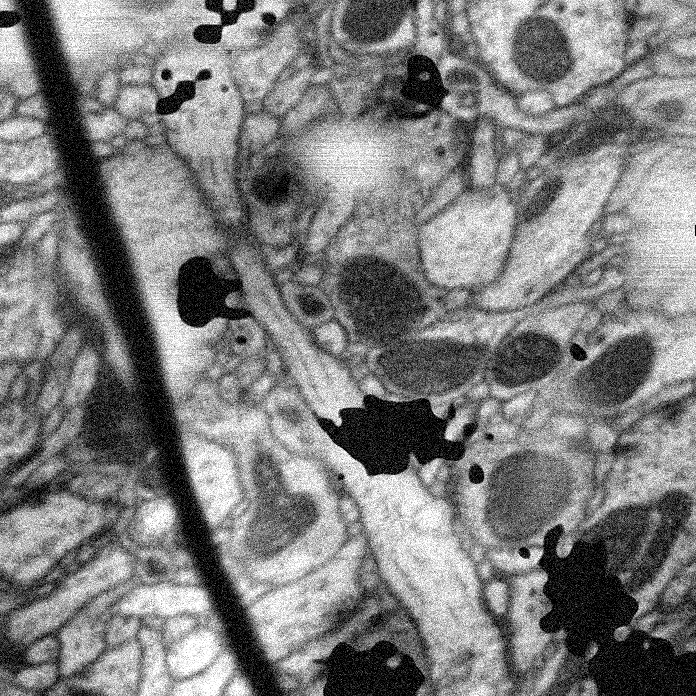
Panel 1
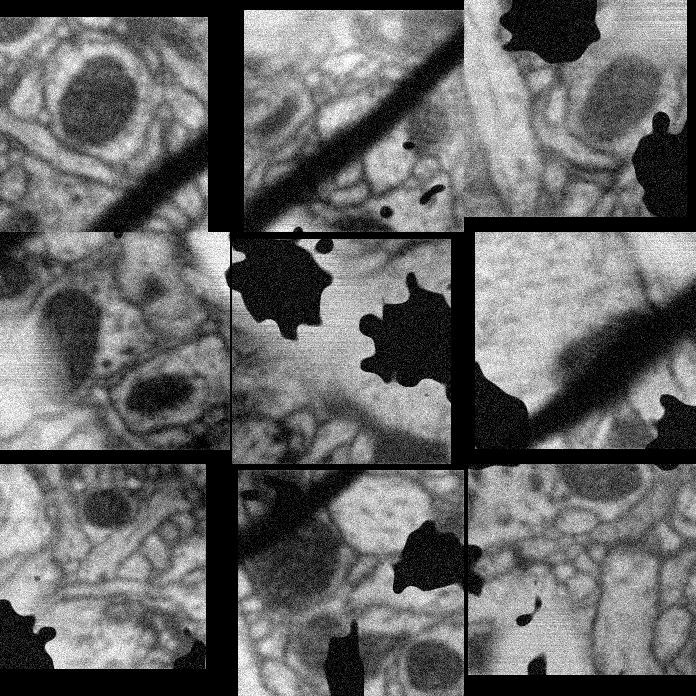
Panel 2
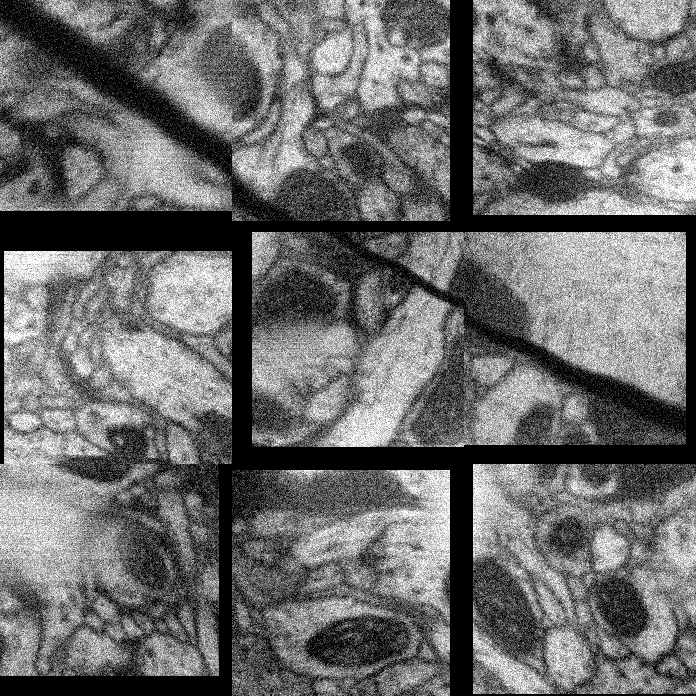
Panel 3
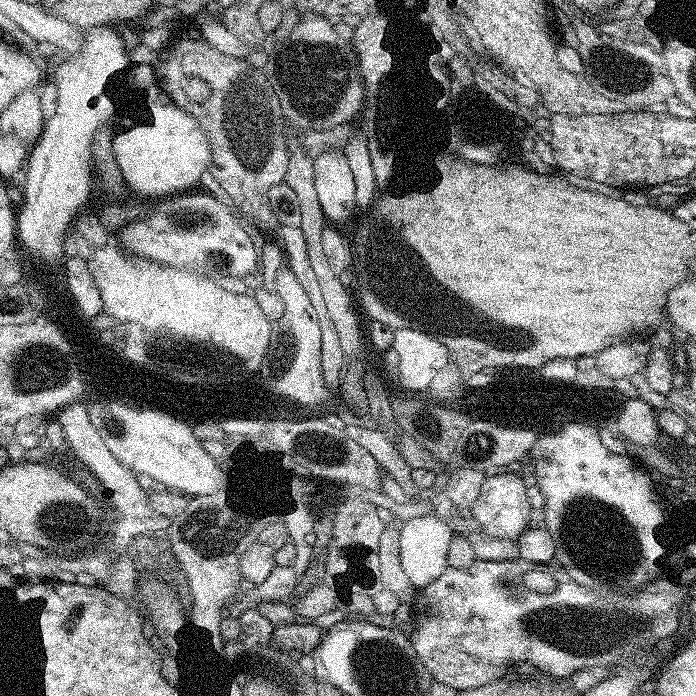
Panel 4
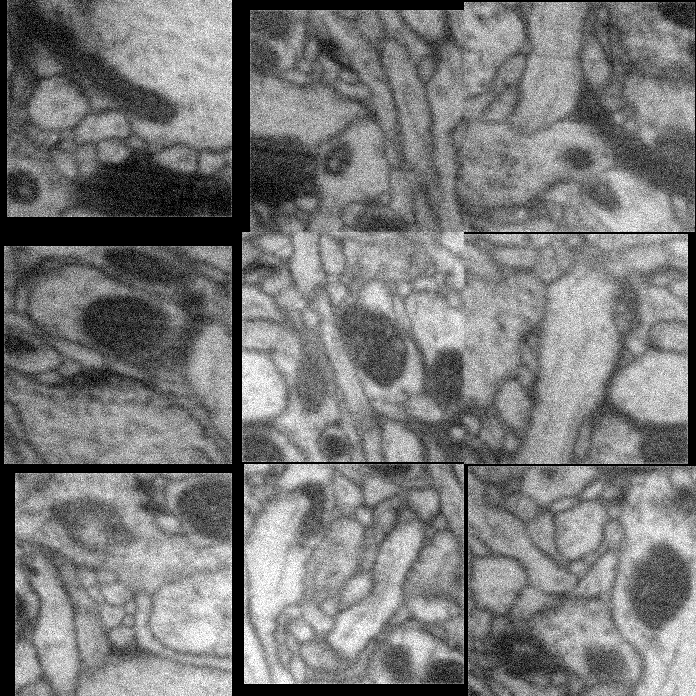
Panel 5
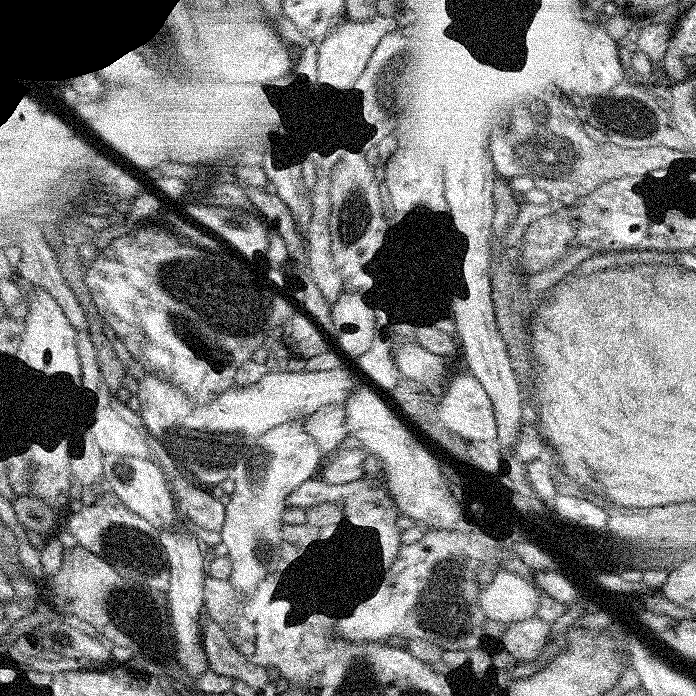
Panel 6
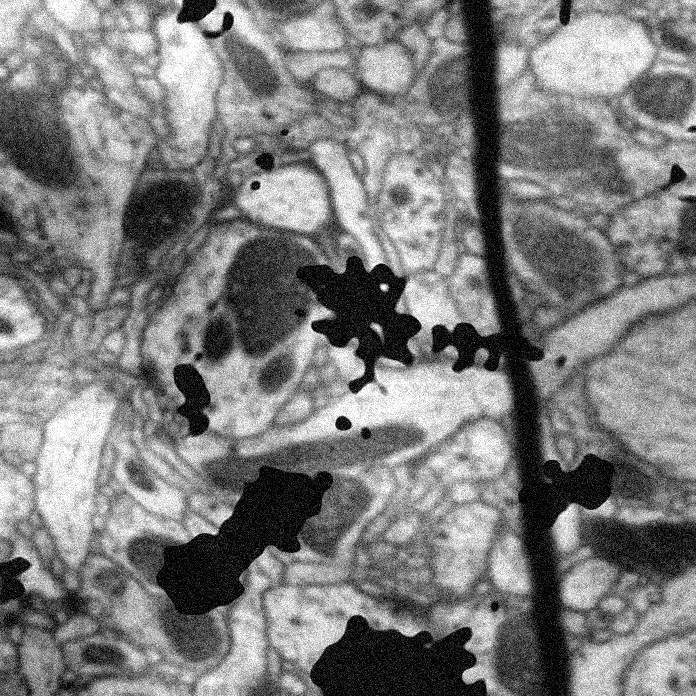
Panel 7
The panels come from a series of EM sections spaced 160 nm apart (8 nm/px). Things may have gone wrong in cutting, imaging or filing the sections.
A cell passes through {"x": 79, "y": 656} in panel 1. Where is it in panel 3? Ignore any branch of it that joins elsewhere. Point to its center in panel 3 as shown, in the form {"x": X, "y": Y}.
{"x": 631, "y": 605}

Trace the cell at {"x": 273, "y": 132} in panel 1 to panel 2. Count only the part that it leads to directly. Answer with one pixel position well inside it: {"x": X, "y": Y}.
{"x": 669, "y": 634}

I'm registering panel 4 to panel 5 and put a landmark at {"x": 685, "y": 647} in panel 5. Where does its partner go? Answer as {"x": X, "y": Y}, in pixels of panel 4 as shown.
{"x": 651, "y": 613}

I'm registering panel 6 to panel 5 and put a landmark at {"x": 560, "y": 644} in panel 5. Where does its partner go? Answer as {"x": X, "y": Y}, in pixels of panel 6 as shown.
{"x": 566, "y": 673}

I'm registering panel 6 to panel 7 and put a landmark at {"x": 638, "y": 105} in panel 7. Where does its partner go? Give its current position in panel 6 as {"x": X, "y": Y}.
{"x": 606, "y": 119}

